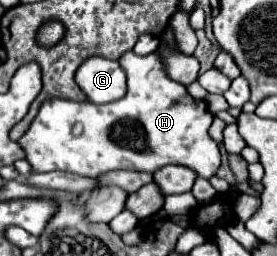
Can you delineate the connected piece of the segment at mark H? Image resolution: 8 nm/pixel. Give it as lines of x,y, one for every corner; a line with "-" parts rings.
126,52
118,62
128,78
128,92
124,94
124,98
102,106
94,106
90,102
50,98
40,106
38,116
28,126
26,134
18,140
18,144
22,144
24,148
26,160
32,166
32,172
68,170
80,176
102,176
112,170
138,170
154,174
166,164
180,164
196,170
202,178
214,176
220,166
220,150
208,134
212,114
208,110
206,100
192,98
186,86
170,80
166,76
166,68
158,52
152,52
148,56

